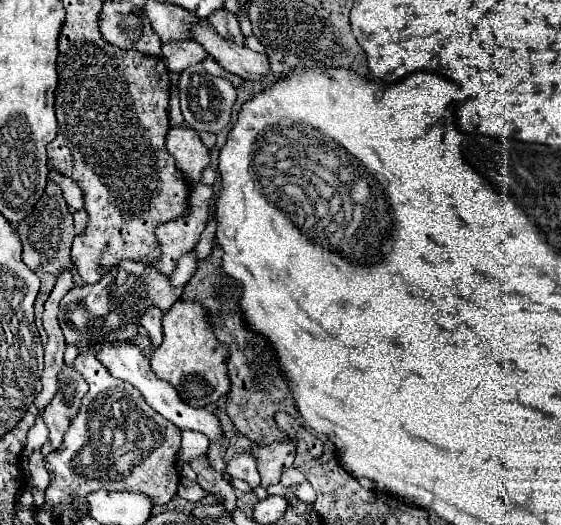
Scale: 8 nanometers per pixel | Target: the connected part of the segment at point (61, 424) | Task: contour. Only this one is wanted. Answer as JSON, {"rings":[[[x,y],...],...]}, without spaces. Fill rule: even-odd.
{"rings":[[[64,365],[60,373],[60,385],[58,393],[52,399],[52,403],[44,409],[44,423],[48,427],[48,441],[52,443],[52,449],[60,449],[62,435],[68,429],[70,419],[80,409],[80,399],[86,395],[88,385],[80,377],[80,373],[74,367]]]}

